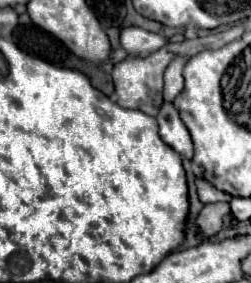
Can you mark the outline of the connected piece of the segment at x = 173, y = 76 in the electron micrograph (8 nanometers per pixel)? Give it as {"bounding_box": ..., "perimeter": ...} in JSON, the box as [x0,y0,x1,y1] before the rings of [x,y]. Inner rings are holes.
{"bounding_box":[163,56,185,102],"perimeter":[[[179,56],[165,70],[165,90],[163,90],[163,96],[165,96],[167,102],[171,102],[183,90],[183,66],[185,66],[185,58]]]}

